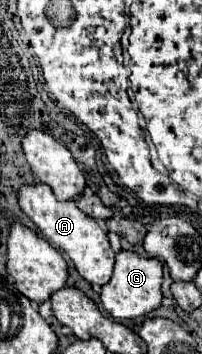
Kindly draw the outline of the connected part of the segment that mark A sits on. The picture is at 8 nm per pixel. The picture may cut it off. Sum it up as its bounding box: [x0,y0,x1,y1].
[18,184,114,286]

